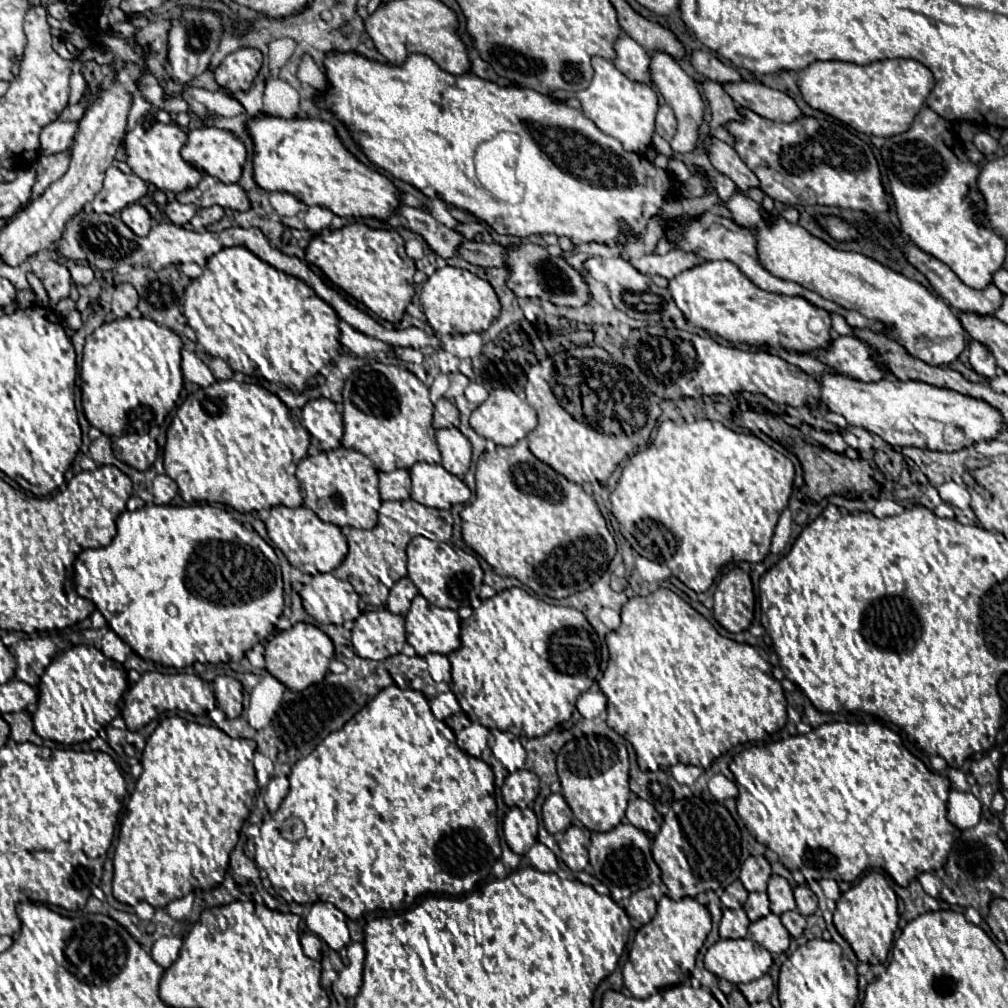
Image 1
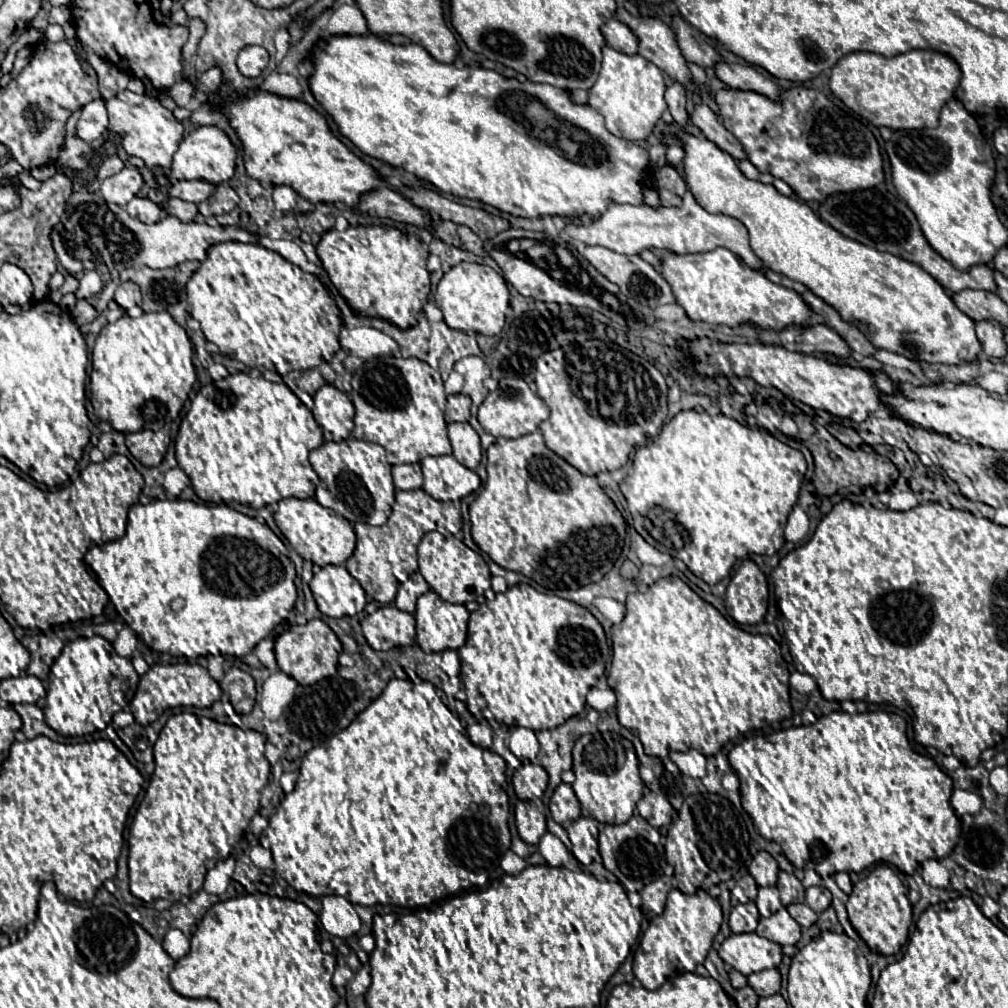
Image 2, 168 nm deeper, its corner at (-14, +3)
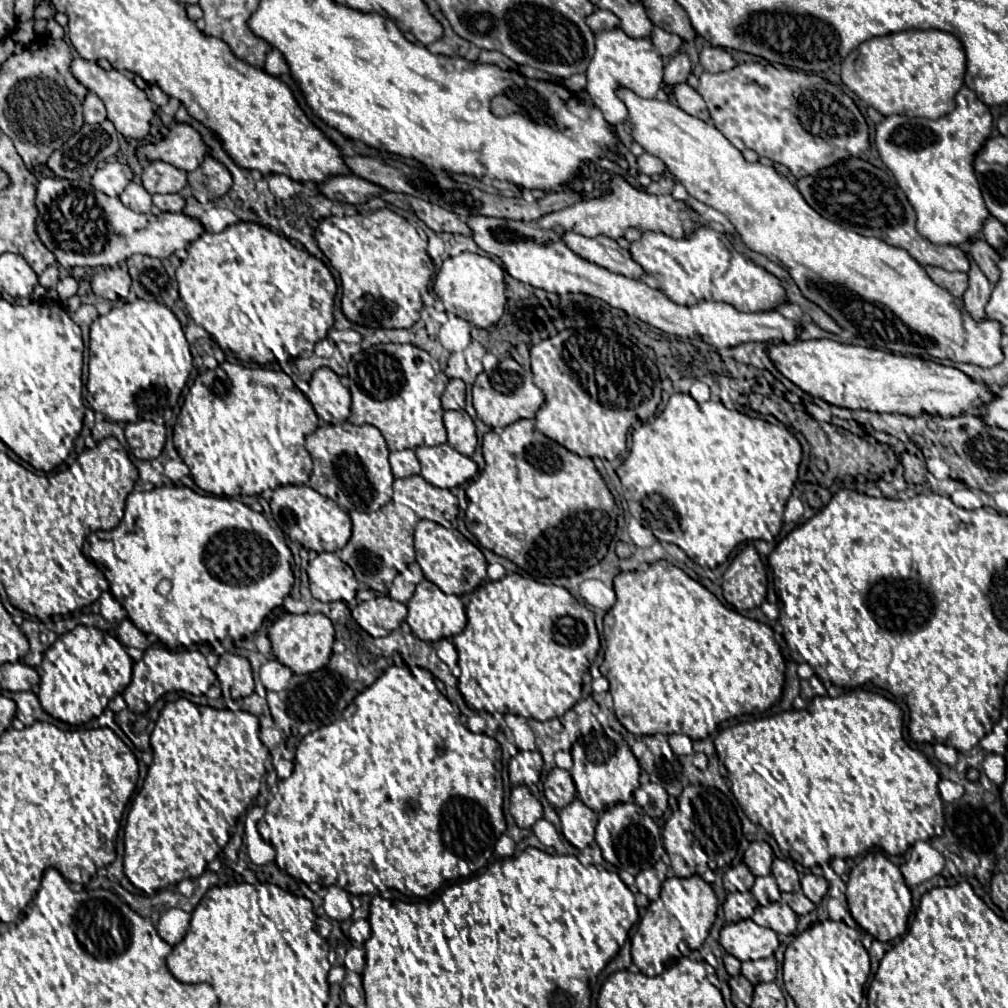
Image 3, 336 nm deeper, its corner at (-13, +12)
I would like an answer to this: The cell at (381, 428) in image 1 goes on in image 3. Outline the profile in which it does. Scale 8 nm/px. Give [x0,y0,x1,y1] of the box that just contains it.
[349,344,447,450]

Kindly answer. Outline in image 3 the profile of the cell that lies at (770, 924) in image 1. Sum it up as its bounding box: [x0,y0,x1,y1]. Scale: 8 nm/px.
[751,902,797,934]

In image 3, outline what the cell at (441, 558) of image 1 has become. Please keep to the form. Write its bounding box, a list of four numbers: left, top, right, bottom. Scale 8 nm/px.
[415,520,487,594]

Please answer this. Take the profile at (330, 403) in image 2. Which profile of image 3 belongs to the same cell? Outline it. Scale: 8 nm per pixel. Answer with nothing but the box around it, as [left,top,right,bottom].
[307,368,351,424]

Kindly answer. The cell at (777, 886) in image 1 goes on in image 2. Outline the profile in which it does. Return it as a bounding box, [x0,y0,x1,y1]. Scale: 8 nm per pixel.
[778,871,804,905]

